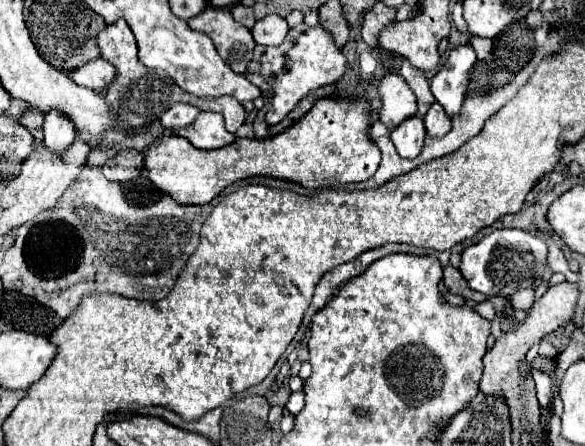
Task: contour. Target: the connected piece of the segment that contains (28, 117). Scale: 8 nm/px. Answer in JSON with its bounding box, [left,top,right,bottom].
[19,107,45,147]

